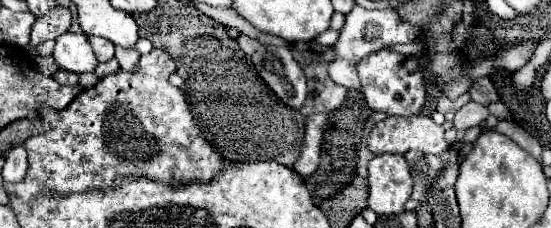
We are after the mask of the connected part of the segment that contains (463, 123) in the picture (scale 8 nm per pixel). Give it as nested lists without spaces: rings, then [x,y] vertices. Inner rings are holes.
[[[468,101],[462,109],[456,111],[456,115],[454,115],[454,127],[460,129],[460,131],[466,131],[466,129],[470,129],[474,125],[484,123],[486,117],[488,117],[488,109],[484,105]]]

